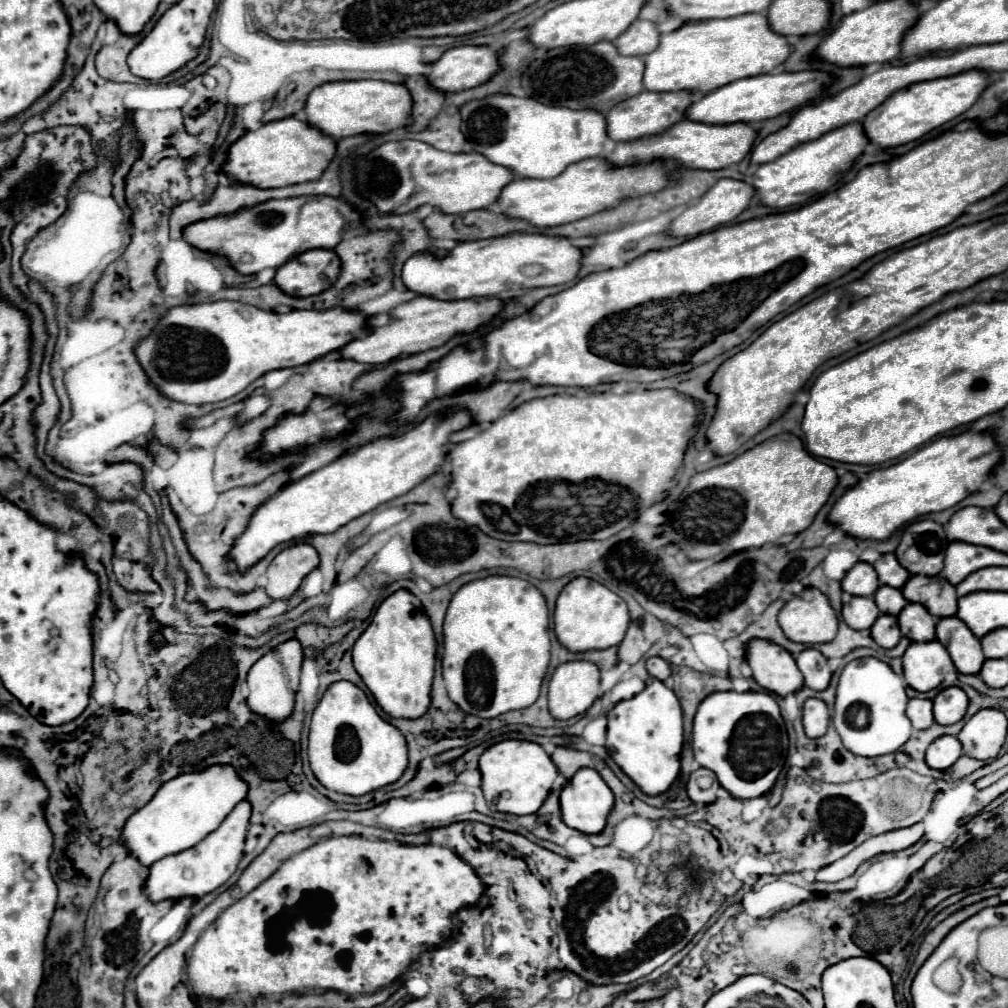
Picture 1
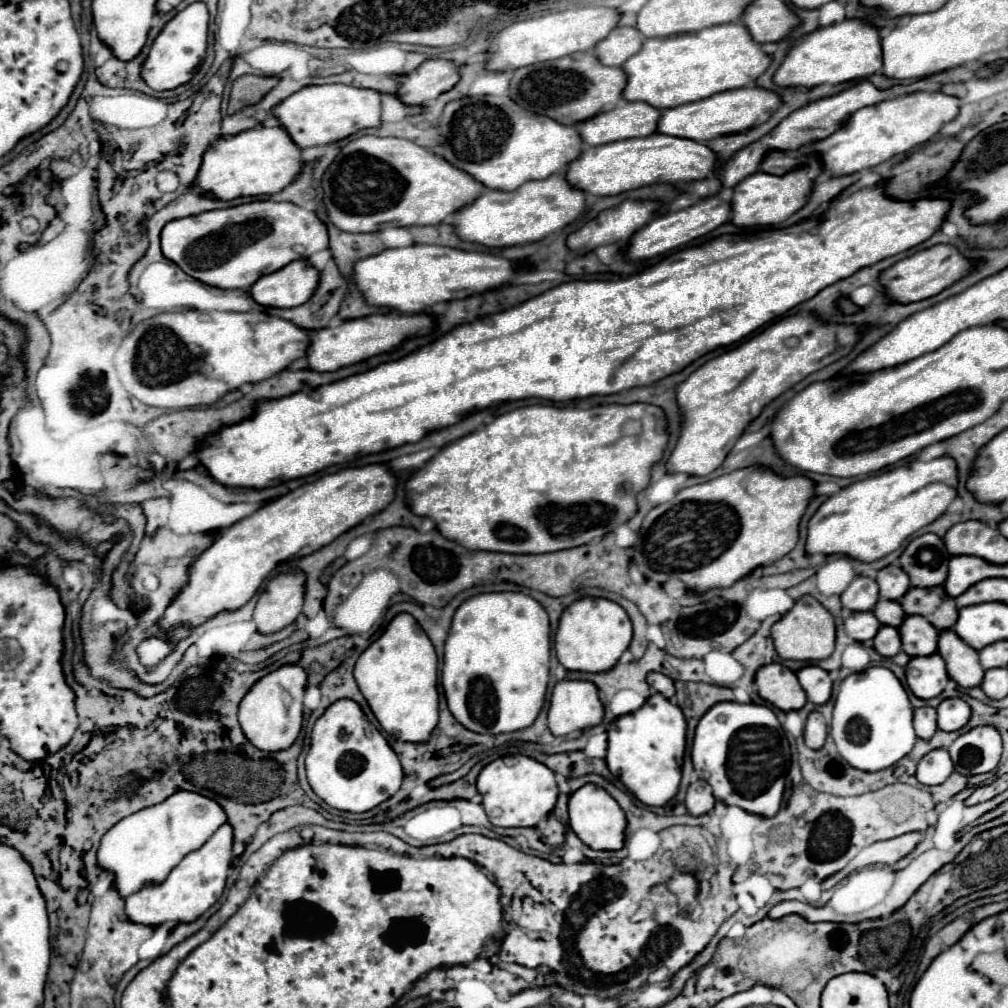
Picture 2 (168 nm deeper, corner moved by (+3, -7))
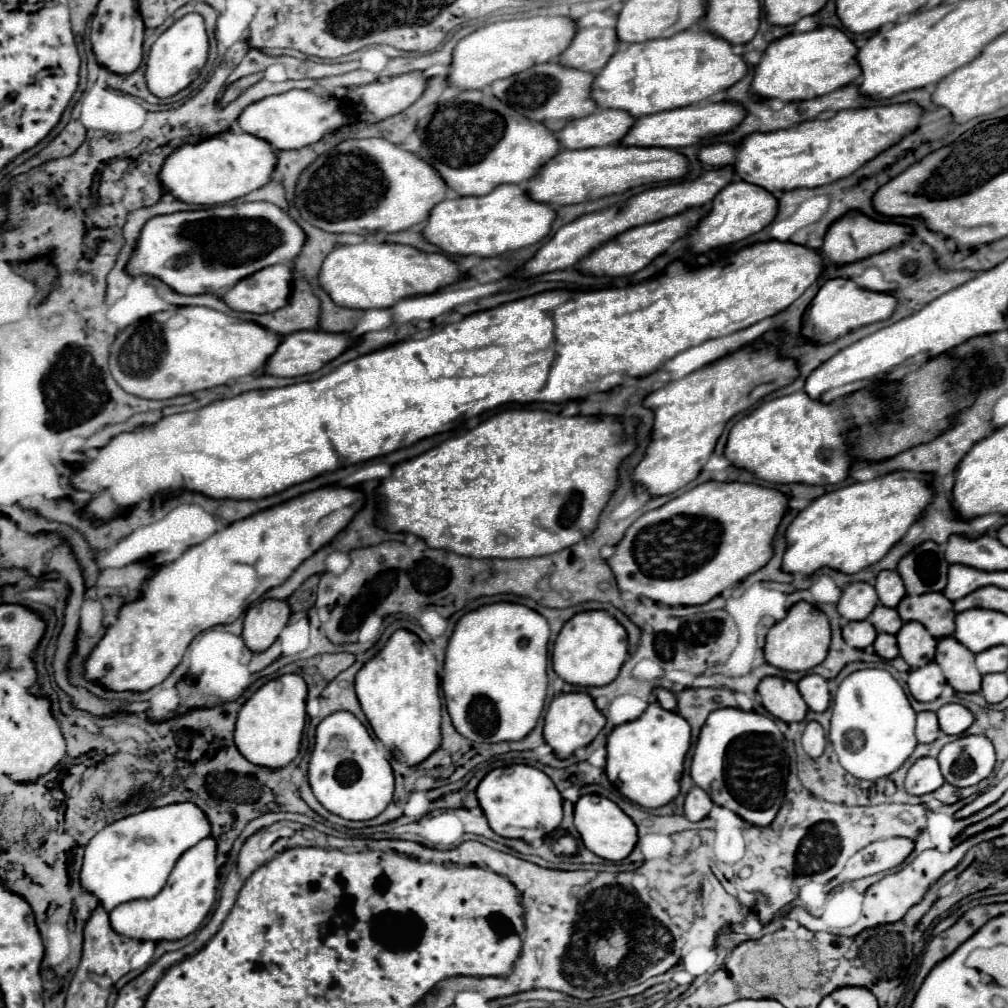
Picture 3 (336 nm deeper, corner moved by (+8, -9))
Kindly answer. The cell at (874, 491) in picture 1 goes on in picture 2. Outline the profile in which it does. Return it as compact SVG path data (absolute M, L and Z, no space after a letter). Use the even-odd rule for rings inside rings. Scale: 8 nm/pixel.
M950 456L930 462L912 460L904 466L858 480L830 496L808 522L808 554L846 554L860 562L874 562L894 552L908 536L946 512L958 496L958 468Z

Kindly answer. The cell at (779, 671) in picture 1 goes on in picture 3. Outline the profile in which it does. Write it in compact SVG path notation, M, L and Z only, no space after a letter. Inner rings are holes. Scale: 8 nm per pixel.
M767 676L759 684L759 696L763 700L765 710L783 720L783 722L801 722L807 714L807 704L801 698L797 686L789 680Z

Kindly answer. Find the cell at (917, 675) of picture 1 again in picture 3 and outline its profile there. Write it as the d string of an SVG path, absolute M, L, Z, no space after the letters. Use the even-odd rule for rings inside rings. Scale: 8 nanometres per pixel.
M929 662L929 664L909 672L907 686L909 686L909 692L913 694L915 700L933 702L943 692L945 676L941 674L941 668L935 662Z

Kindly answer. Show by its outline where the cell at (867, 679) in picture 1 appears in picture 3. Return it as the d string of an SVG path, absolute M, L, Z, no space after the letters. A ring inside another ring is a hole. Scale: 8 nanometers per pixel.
M879 668L849 674L833 702L829 740L839 756L839 764L859 780L877 780L899 770L919 744L915 738L915 710L899 682Z

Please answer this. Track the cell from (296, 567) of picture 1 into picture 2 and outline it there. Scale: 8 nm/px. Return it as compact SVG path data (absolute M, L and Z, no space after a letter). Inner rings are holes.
M298 568L278 574L266 584L254 610L254 622L260 632L276 632L298 618L304 602L304 584L306 574Z

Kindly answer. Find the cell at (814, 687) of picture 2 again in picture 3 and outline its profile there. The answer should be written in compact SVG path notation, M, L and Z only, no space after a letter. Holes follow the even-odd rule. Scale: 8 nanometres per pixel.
M807 674L805 678L801 678L797 682L797 688L803 696L803 700L807 702L809 710L813 712L825 712L831 700L829 688L827 688L827 680L817 676L817 674Z

